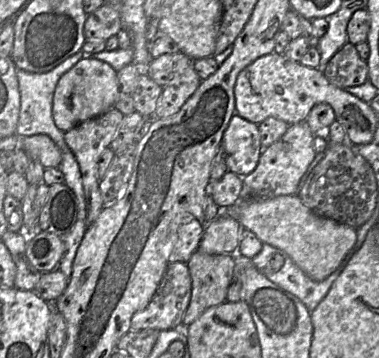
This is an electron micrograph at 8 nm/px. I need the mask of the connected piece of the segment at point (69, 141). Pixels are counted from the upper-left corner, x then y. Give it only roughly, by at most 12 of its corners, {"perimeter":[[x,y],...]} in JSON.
{"perimeter":[[113,106],[64,132],[79,164],[88,227],[105,207],[98,162],[124,115]]}

